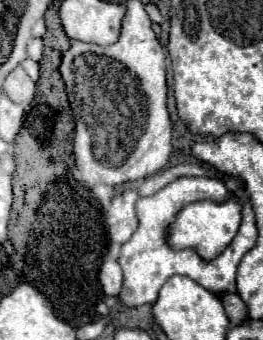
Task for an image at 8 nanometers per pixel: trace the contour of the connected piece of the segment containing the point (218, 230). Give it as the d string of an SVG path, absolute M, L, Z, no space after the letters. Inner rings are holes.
M234 194L222 202L216 200L200 200L194 204L186 204L176 212L176 220L168 226L168 244L174 250L190 248L202 260L214 260L224 252L224 248L234 240L238 232L238 224L242 222L242 202L240 196Z

